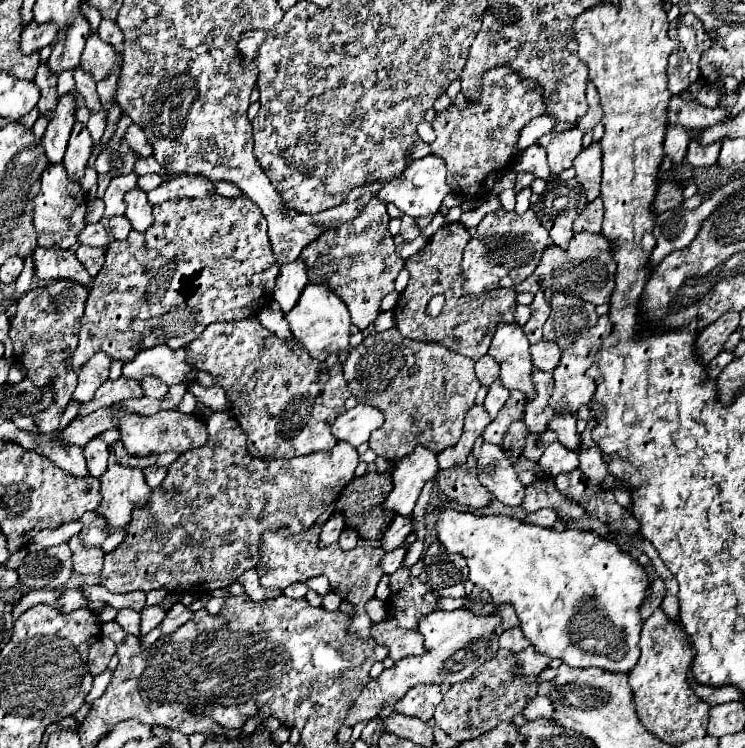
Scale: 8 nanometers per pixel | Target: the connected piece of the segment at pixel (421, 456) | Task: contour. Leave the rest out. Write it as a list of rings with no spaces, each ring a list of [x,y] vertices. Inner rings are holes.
[[[416,447],[410,455],[400,459],[392,471],[394,489],[386,497],[384,507],[394,511],[396,515],[410,515],[416,499],[426,485],[438,473],[436,455],[426,447]]]

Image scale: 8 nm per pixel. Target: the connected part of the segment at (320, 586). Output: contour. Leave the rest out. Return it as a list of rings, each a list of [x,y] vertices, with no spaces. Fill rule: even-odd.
[[[324,575],[314,577],[314,579],[308,579],[308,587],[314,589],[318,595],[326,595],[326,593],[330,593],[330,583],[328,583],[328,579],[326,579]]]

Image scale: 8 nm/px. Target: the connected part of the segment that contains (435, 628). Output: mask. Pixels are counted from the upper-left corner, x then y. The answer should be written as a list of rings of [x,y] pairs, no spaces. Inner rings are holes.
[[[466,609],[456,611],[434,611],[432,615],[424,615],[418,621],[418,631],[426,637],[426,651],[424,655],[410,655],[400,661],[396,661],[390,669],[384,669],[384,673],[378,679],[372,679],[362,695],[356,699],[354,707],[350,709],[350,715],[346,719],[348,727],[354,727],[360,721],[372,721],[378,717],[378,713],[384,707],[392,707],[398,703],[408,689],[420,685],[454,685],[458,681],[464,681],[474,669],[484,665],[488,659],[492,659],[498,651],[498,641],[492,641],[494,629],[500,625],[500,617],[476,617]]]

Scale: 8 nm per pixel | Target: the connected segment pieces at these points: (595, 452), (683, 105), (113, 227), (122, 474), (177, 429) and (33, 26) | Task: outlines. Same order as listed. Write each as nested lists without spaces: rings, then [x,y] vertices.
[[[598,447],[580,451],[580,453],[578,453],[578,459],[580,459],[580,471],[584,471],[584,475],[586,475],[592,483],[602,483],[604,477],[610,473]]]
[[[672,95],[668,103],[668,125],[682,125],[686,129],[702,129],[710,127],[726,117],[726,109],[716,107],[704,107],[698,101],[682,99],[678,95]]]
[[[114,217],[110,219],[110,235],[116,239],[116,241],[122,241],[128,237],[132,225],[130,221],[126,221],[126,217]]]
[[[114,451],[110,453],[108,469],[100,477],[100,481],[102,501],[96,511],[108,521],[110,531],[126,527],[130,523],[130,513],[134,505],[140,505],[152,493],[152,489],[144,481],[142,469],[120,465]]]
[[[118,411],[114,413],[114,419],[118,419],[118,429],[122,433],[122,443],[128,449],[130,455],[138,455],[138,457],[146,457],[150,453],[168,453],[168,451],[176,451],[176,453],[186,453],[190,449],[198,449],[206,443],[208,433],[206,433],[206,421],[198,419],[196,415],[184,415],[180,411],[158,411],[152,417],[140,417],[134,413],[126,413],[126,411]]]
[[[30,21],[24,31],[22,31],[22,53],[32,53],[38,51],[50,43],[54,43],[58,35],[58,25],[56,23],[36,23]]]

